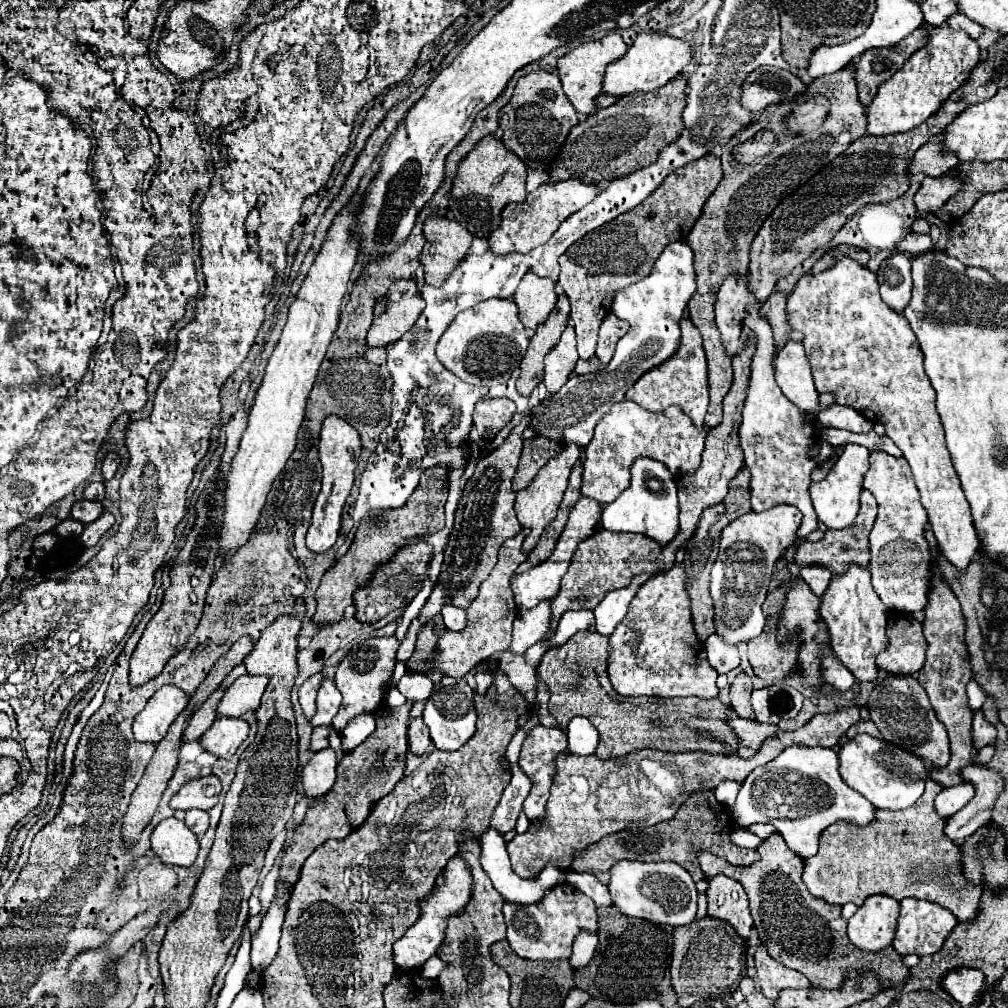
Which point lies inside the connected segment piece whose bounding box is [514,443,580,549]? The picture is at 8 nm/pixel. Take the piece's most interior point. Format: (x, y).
(536, 506)

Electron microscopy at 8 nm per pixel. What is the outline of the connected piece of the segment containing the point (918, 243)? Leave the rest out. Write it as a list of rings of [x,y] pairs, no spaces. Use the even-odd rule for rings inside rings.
[[[908,233],[896,247],[896,253],[906,253],[906,255],[920,255],[932,247],[932,239],[928,237],[914,237],[914,233]]]

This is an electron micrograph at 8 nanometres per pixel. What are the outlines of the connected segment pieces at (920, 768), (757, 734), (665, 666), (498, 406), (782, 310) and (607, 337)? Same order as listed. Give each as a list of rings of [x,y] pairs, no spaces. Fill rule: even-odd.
[[[858,733],[856,739],[848,741],[838,751],[838,761],[842,781],[880,809],[906,809],[914,805],[924,793],[924,781],[928,779],[924,761],[918,761],[918,757],[906,753],[904,749],[864,733]]]
[[[734,713],[728,715],[728,725],[738,737],[738,757],[752,757],[752,753],[758,751],[758,743],[764,741],[770,733],[778,733],[776,725],[760,725],[758,721],[746,721],[742,717],[736,717]]]
[[[680,565],[652,577],[638,589],[628,614],[609,637],[608,679],[624,697],[718,697],[718,673],[706,659],[690,617],[686,575]]]
[[[510,399],[480,401],[474,411],[474,425],[484,441],[492,441],[514,417],[516,405]]]
[[[778,291],[772,293],[770,299],[762,305],[762,317],[766,317],[766,321],[772,327],[772,335],[774,335],[774,355],[778,355],[778,351],[786,345],[786,341],[790,339],[790,331],[792,327],[788,325],[788,313],[786,313],[786,299],[788,293],[786,291]]]
[[[608,313],[600,325],[600,337],[598,337],[598,347],[596,347],[596,355],[600,357],[602,365],[606,365],[616,349],[616,343],[620,341],[620,337],[626,335],[626,331],[630,329],[630,325],[622,319],[618,319],[614,313]]]

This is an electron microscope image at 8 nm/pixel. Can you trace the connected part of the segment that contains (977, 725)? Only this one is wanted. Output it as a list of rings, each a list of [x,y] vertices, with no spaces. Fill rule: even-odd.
[[[978,711],[974,715],[974,723],[972,723],[972,745],[974,745],[974,749],[982,749],[982,747],[994,745],[994,743],[996,743],[996,729],[992,725],[986,725],[982,711]]]

